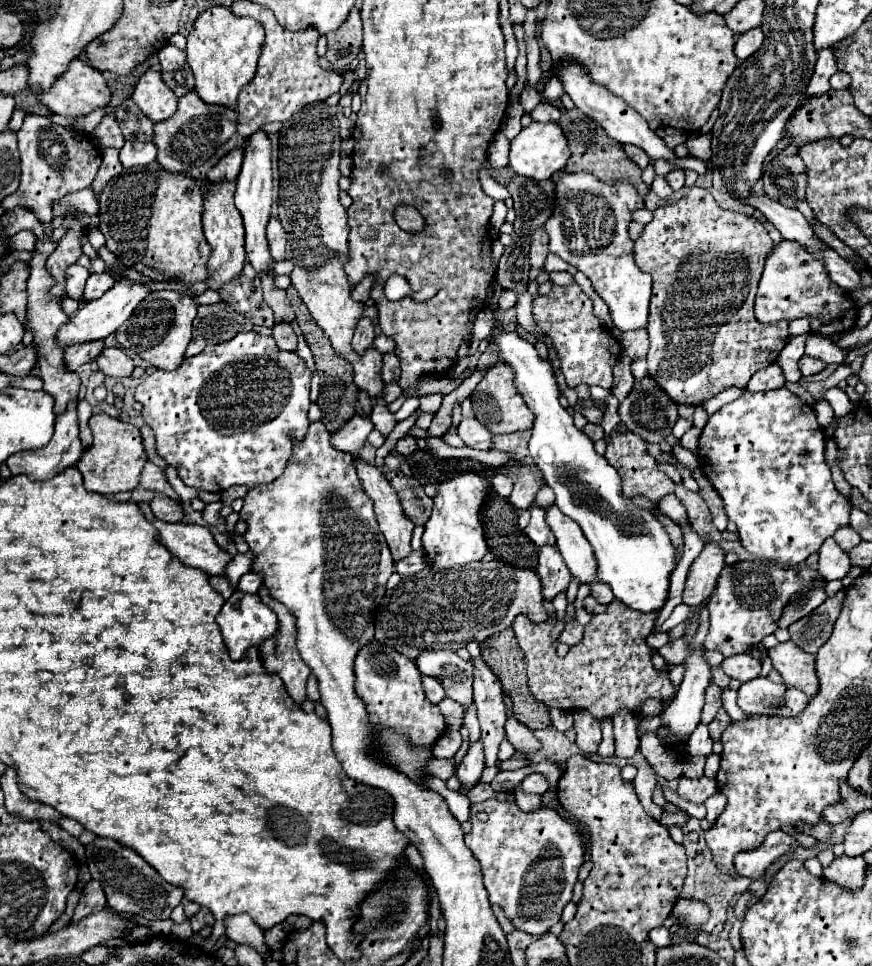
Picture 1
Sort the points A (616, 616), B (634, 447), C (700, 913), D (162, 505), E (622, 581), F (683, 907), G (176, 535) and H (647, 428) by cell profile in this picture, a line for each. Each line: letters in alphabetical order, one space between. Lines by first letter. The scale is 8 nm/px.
A
B
C F
D
E
G
H

